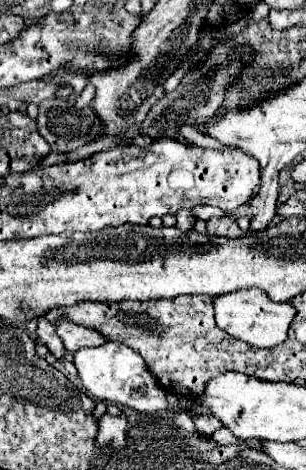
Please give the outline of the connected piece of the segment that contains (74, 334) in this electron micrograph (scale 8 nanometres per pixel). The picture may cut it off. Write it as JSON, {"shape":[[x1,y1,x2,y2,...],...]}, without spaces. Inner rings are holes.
{"shape":[[60,322,56,326,56,332,62,338,64,348,70,352,76,352,78,348,84,348,84,346,100,346,102,342,106,342,98,332,70,324,70,322]]}

